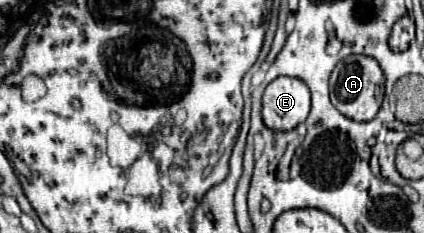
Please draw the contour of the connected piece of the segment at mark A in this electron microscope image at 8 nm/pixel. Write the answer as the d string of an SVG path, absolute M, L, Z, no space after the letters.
M351 54L335 66L331 80L329 80L329 88L331 88L331 102L343 116L347 116L355 122L369 122L375 118L375 114L381 108L385 76L375 58Z

